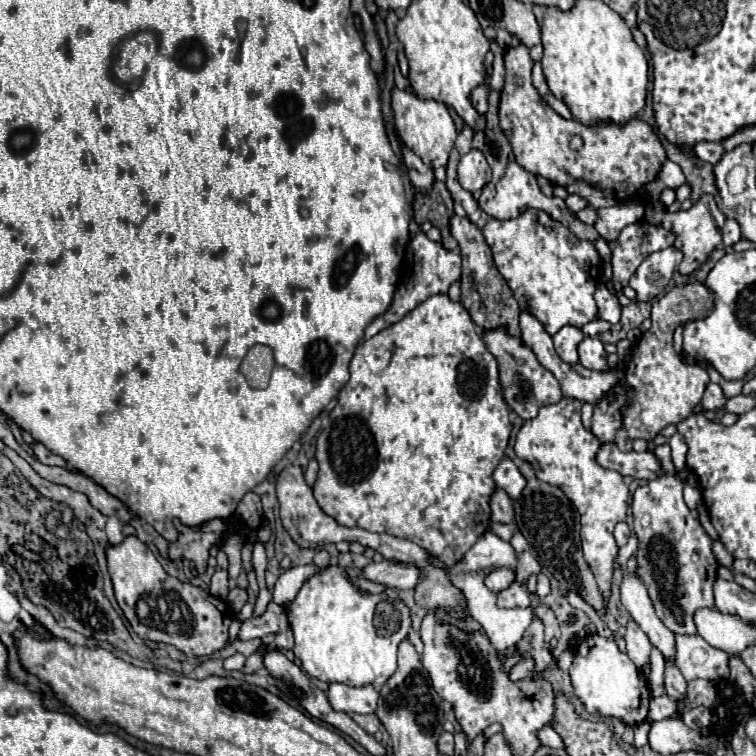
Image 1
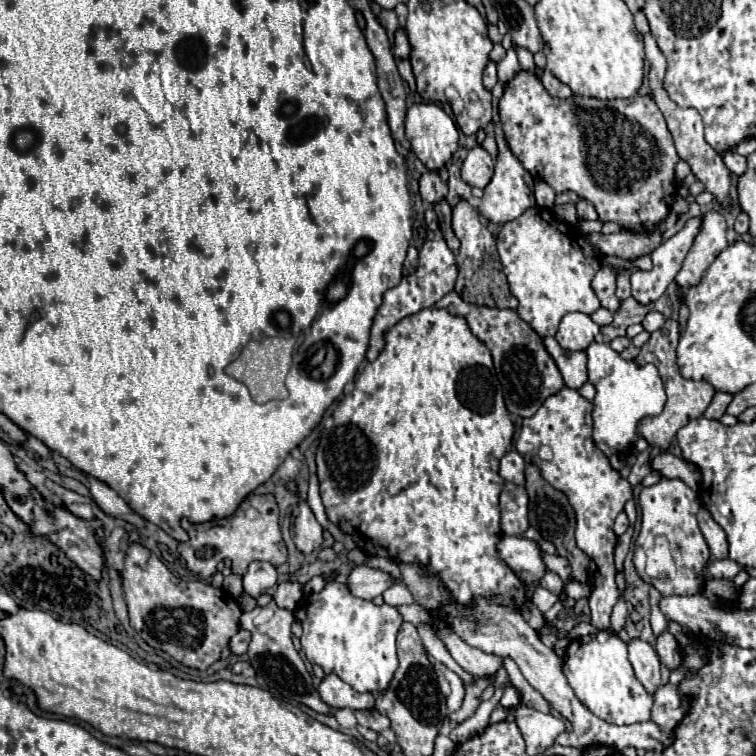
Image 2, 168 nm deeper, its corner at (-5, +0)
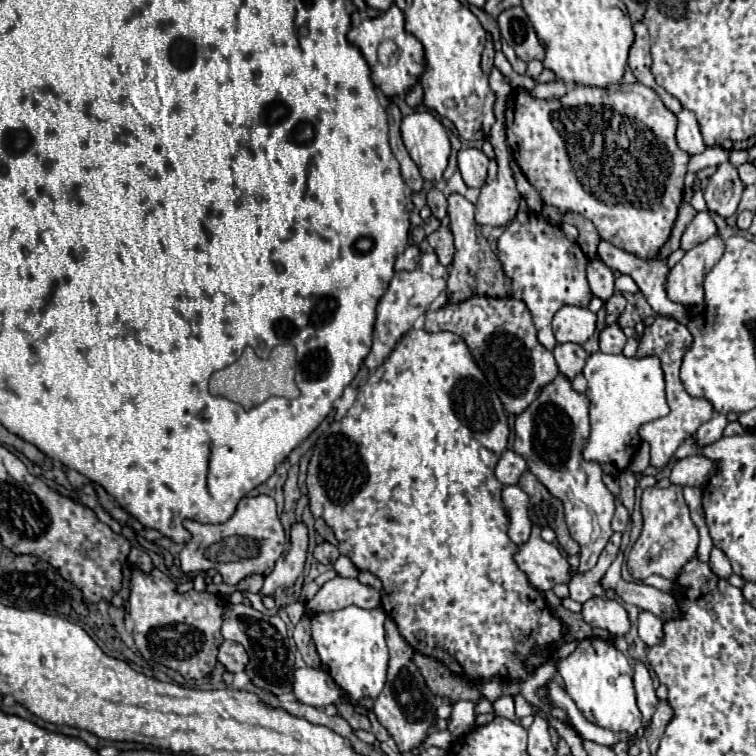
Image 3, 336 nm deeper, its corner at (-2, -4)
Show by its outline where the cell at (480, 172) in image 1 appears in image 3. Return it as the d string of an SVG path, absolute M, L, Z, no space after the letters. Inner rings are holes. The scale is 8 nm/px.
M462 148L458 152L458 168L466 186L482 188L486 182L488 156L478 148Z

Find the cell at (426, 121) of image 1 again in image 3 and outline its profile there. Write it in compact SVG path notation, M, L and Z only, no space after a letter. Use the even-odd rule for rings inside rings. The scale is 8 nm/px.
M424 110L424 112L412 112L410 116L406 116L402 120L400 130L402 130L404 146L410 152L412 160L418 164L422 178L432 180L432 182L438 182L442 178L442 172L448 166L448 156L450 156L450 150L452 150L448 132L442 126L442 122L432 112L428 112L428 110Z

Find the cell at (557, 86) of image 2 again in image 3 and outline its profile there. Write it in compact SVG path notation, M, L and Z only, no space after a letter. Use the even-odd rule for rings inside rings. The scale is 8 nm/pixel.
M560 80L548 82L548 84L536 84L532 90L532 96L536 98L544 98L544 100L554 100L554 98L562 98L566 94L566 86Z

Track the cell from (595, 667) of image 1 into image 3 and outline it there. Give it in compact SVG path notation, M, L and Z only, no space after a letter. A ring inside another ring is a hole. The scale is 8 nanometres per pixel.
M580 640L576 650L568 658L560 660L558 674L564 680L564 688L572 696L580 712L584 712L584 716L588 716L588 720L592 720L594 724L632 734L642 728L642 714L636 706L636 692L632 686L632 666L610 640Z

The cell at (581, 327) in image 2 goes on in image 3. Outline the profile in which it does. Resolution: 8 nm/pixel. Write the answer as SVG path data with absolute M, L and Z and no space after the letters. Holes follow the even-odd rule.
M564 306L556 312L552 328L558 344L584 344L596 330L596 314L592 314L588 308Z

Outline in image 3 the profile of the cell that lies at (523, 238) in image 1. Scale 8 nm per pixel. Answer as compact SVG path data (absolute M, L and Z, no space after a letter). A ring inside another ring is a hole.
M518 212L516 218L506 226L498 240L498 260L502 262L504 274L512 280L512 296L522 300L538 330L538 340L546 350L554 350L556 340L552 332L552 318L562 306L588 308L592 292L586 280L588 258L580 246L564 236L560 226L550 224L542 214Z

